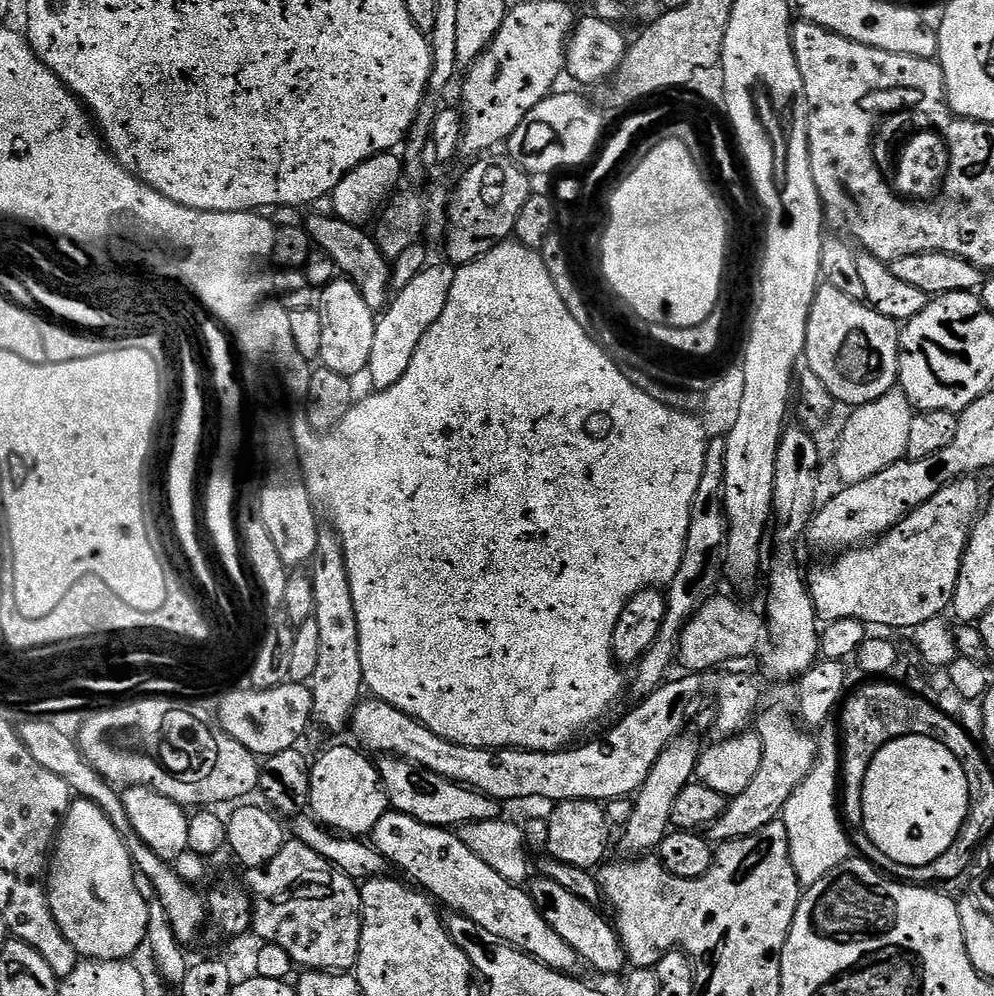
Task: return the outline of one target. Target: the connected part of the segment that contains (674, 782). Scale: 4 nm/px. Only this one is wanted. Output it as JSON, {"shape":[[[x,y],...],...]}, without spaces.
{"shape":[[[677,738],[666,746],[650,770],[646,782],[639,792],[635,793],[632,813],[627,824],[623,825],[624,837],[620,840],[621,853],[624,854],[648,854],[651,850],[659,849],[664,837],[673,827],[672,811],[678,794],[687,784],[693,783],[696,774],[696,763],[700,761],[702,744],[696,740],[684,740]]]}

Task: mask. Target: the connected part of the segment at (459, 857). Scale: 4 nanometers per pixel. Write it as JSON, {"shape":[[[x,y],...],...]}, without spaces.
{"shape":[[[389,810],[384,813],[382,818],[378,818],[378,826],[370,834],[371,843],[377,852],[384,857],[389,865],[401,868],[405,872],[405,877],[411,878],[423,891],[429,896],[435,898],[445,909],[453,913],[470,918],[470,922],[478,922],[482,930],[490,930],[494,938],[505,940],[507,944],[513,944],[515,948],[520,948],[527,956],[532,956],[539,962],[545,964],[547,968],[553,968],[556,972],[562,972],[566,976],[579,977],[581,975],[582,961],[574,949],[566,946],[558,934],[554,934],[551,926],[542,918],[538,906],[528,897],[527,891],[523,887],[516,887],[502,875],[498,874],[493,867],[488,866],[486,862],[470,850],[464,841],[460,840],[455,831],[447,828],[439,828],[433,824],[423,824],[406,814]]]}

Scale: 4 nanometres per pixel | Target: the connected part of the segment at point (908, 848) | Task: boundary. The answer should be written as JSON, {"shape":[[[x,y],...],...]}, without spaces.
{"shape":[[[908,736],[878,750],[866,770],[862,790],[863,831],[894,862],[908,868],[926,866],[946,854],[962,830],[968,812],[966,774],[940,742]]]}

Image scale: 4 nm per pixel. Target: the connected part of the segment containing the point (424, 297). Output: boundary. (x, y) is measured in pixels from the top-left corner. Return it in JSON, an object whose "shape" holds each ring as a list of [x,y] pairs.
{"shape":[[[429,263],[405,288],[399,289],[389,299],[387,308],[379,313],[374,330],[374,342],[370,345],[370,362],[367,379],[372,379],[372,388],[377,392],[394,386],[394,382],[402,379],[410,362],[414,362],[414,350],[418,350],[418,342],[426,338],[426,330],[438,322],[442,310],[446,310],[446,302],[450,298],[450,288],[454,286],[456,268],[451,263]]]}

